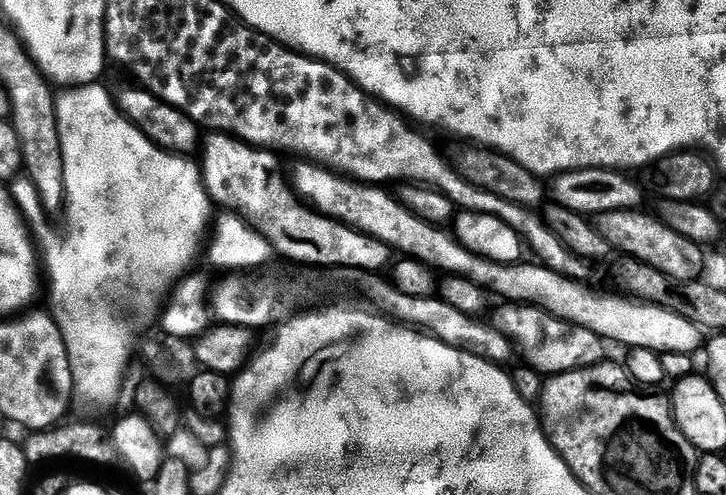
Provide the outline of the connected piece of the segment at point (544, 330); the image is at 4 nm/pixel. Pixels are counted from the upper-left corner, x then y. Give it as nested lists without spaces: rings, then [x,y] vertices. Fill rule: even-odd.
[[[539,308],[535,312],[524,312],[524,316],[520,316],[520,324],[516,324],[516,320],[512,320],[512,324],[508,324],[508,320],[503,322],[501,332],[505,328],[512,328],[512,332],[516,332],[520,340],[524,340],[524,347],[518,350],[519,355],[528,359],[530,367],[544,372],[545,377],[605,363],[606,341],[603,336],[594,334],[594,330],[586,330],[577,324],[554,318],[549,312],[541,312]]]

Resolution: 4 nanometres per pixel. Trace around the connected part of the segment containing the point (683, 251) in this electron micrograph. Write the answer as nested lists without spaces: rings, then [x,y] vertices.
[[[614,210],[595,217],[594,223],[602,238],[606,238],[617,253],[625,252],[625,257],[654,266],[654,270],[662,270],[662,274],[675,280],[701,279],[705,249],[690,242],[690,238],[682,238],[682,234],[674,234],[670,226],[662,223],[659,215],[647,216],[644,210]]]

